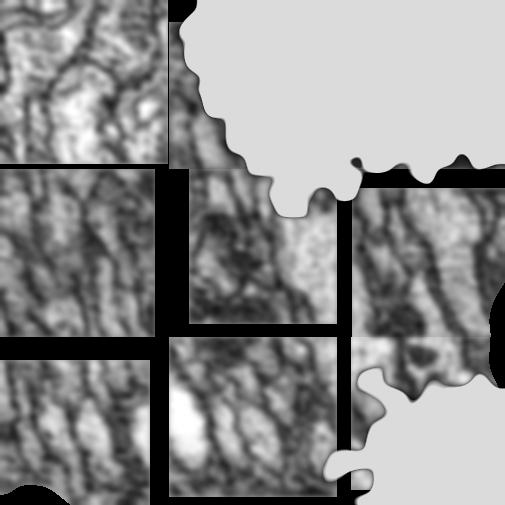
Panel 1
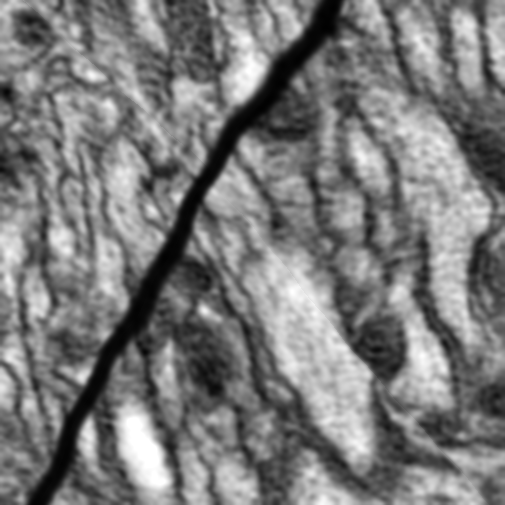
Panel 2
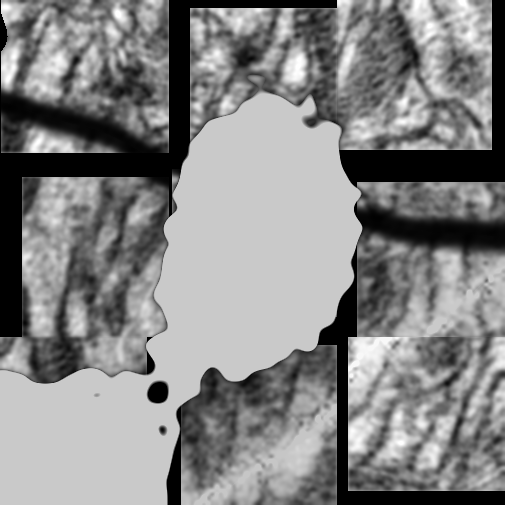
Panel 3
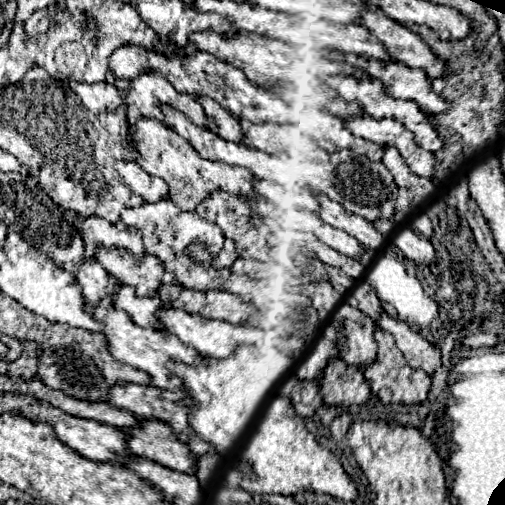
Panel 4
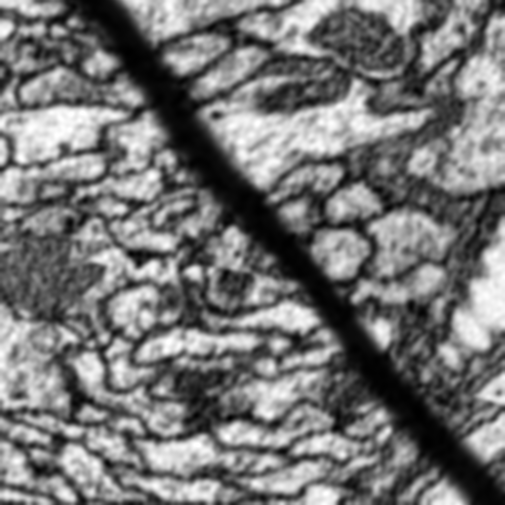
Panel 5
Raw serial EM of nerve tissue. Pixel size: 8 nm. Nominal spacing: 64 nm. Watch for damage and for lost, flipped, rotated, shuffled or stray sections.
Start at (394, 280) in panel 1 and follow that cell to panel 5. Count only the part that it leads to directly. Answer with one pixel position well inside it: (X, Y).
(235, 67)

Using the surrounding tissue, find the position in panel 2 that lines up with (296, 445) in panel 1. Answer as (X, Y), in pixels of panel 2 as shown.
(281, 495)

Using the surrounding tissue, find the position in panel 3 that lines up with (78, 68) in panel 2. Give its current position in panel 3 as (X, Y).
(424, 115)

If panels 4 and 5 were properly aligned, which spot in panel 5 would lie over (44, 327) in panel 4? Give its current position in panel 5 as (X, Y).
(97, 95)

